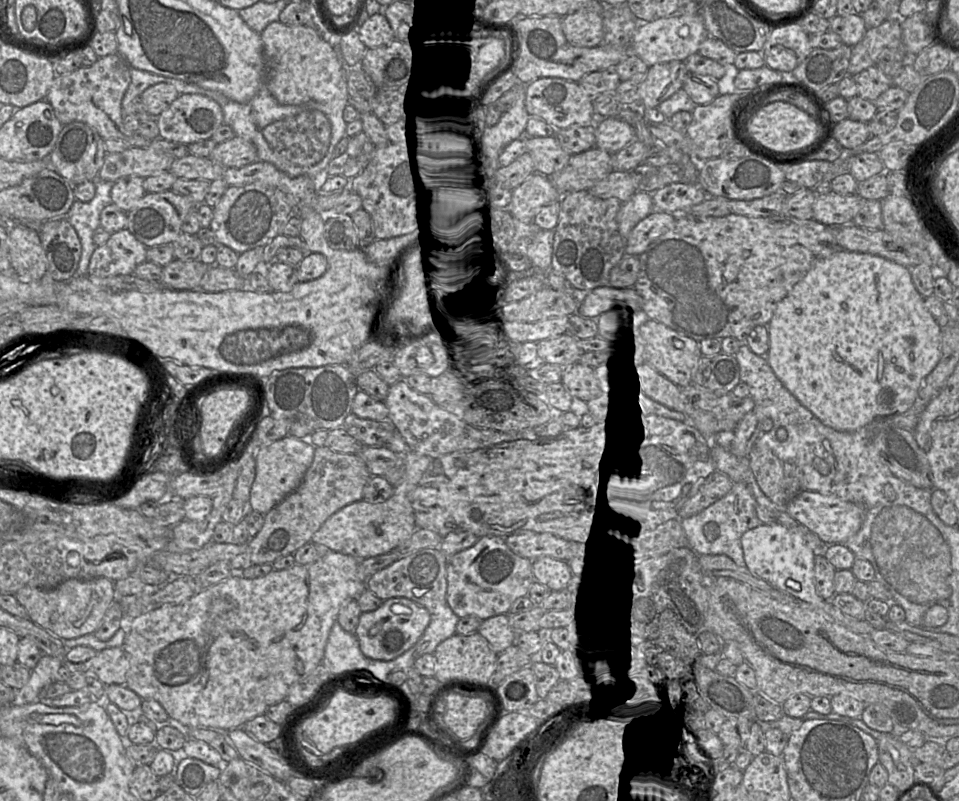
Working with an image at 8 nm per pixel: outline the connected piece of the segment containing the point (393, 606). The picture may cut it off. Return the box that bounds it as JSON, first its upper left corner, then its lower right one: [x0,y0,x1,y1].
[354,598,431,660]

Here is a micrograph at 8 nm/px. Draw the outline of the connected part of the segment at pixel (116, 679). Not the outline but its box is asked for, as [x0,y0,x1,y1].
[87,647,128,685]

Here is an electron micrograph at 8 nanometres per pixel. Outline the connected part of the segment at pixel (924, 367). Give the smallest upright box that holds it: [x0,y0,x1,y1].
[765,250,942,432]

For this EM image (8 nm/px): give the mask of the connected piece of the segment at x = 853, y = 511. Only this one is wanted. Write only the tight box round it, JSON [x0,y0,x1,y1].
[786,491,864,545]

